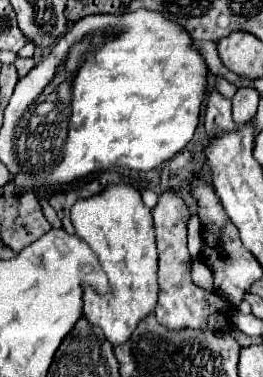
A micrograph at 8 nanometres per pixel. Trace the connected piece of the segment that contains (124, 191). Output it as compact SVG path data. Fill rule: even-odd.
M110 185L90 199L76 201L72 223L76 235L98 255L110 281L110 293L104 297L96 295L92 287L84 287L84 319L90 327L100 327L112 347L124 345L138 323L154 313L158 299L158 255L150 209L142 203L140 191L130 185Z

